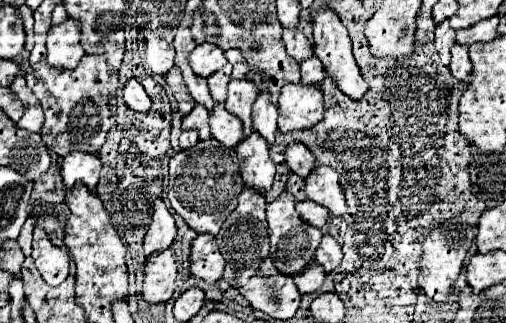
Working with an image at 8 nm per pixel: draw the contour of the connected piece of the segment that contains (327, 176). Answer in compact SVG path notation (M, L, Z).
M319 164L311 170L311 174L305 178L305 194L309 200L329 208L329 212L335 216L341 216L347 210L339 176L331 166Z

